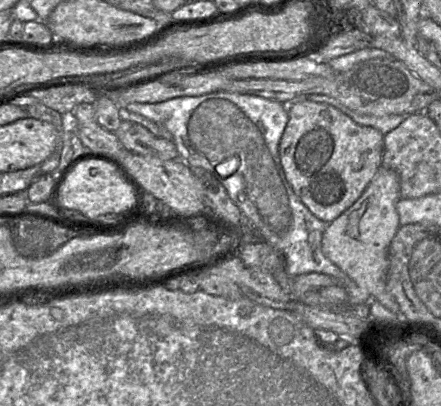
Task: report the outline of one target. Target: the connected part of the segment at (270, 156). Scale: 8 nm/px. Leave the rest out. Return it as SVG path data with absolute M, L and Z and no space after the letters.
M216 91L201 96L183 96L172 98L159 103L130 103L126 106L129 112L137 113L146 117L155 123L164 123L165 127L173 135L173 142L178 150L179 157L190 167L200 167L212 174L221 182L227 191L229 198L237 205L243 215L247 218L253 227L256 235L261 241L264 241L277 250L284 258L284 270L272 273L274 279L278 282L284 292L290 292L292 287L292 278L304 273L324 273L333 276L337 279L338 283L344 287L347 292L349 303L358 305L368 303L371 300L371 294L366 290L359 287L344 271L328 259L322 251L322 236L327 228L327 223L317 218L311 211L301 202L299 197L294 193L290 184L288 183L283 167L280 162L279 156L279 143L289 120L288 105L277 101L266 99L260 96L250 94L240 94L226 91Z

